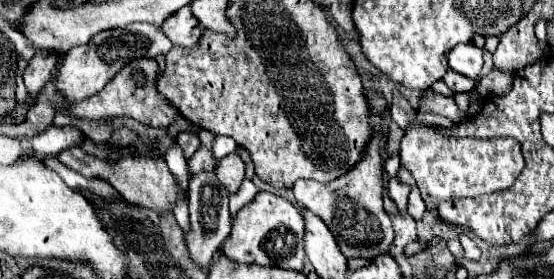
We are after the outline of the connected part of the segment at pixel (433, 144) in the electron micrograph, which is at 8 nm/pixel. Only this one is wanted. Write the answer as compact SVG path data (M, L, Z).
M416 124L406 130L400 142L400 164L414 176L426 208L436 210L442 200L482 196L510 188L524 168L524 158L514 138L483 140L444 136L432 124Z

